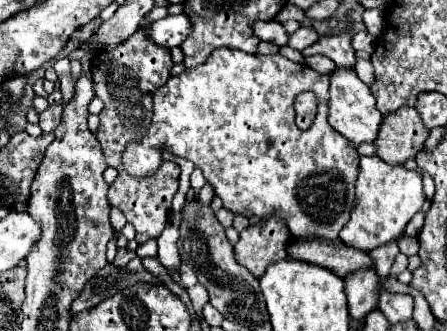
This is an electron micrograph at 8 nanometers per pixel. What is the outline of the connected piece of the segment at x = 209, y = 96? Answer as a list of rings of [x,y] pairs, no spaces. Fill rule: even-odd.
[[[219,48],[213,50],[213,54],[207,58],[207,62],[203,62],[201,66],[189,68],[179,76],[171,76],[165,86],[161,86],[161,90],[157,90],[157,94],[153,94],[153,120],[149,130],[145,132],[145,136],[137,142],[129,142],[129,146],[123,152],[123,166],[127,170],[127,174],[131,174],[133,178],[147,178],[153,176],[157,172],[157,152],[159,152],[159,160],[161,160],[161,148],[169,150],[175,156],[187,158],[191,160],[195,166],[199,166],[203,170],[205,180],[215,188],[215,194],[223,200],[223,206],[231,212],[239,212],[249,216],[259,216],[265,218],[267,214],[277,214],[277,216],[287,216],[287,226],[289,232],[293,236],[305,236],[305,238],[321,238],[321,240],[335,240],[339,236],[339,230],[343,228],[343,224],[349,220],[349,214],[355,206],[355,180],[359,174],[359,154],[355,146],[349,146],[349,142],[345,142],[345,138],[341,138],[341,134],[337,134],[337,130],[333,130],[327,122],[327,100],[329,100],[329,78],[325,74],[319,74],[315,70],[311,70],[309,66],[301,66],[295,64],[291,60],[287,60],[281,54],[245,54],[241,50],[233,50],[233,48]],[[305,90],[313,90],[317,94],[317,118],[311,124],[309,130],[299,130],[295,124],[295,112],[293,112],[293,104],[295,104],[295,96],[305,92]]]

